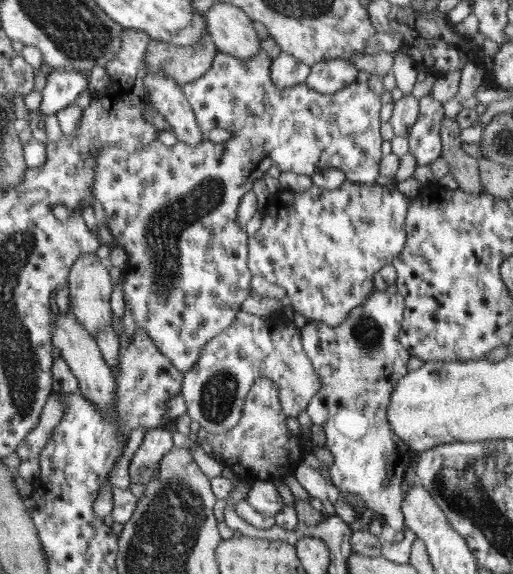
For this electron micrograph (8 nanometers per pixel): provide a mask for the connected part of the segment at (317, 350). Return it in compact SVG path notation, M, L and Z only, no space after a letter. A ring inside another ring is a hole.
M381 283L381 289L376 289L368 301L361 307L356 308L349 313L349 317L337 327L327 325L323 321L301 321L301 327L303 328L303 345L307 345L307 353L311 353L311 362L318 375L322 378L322 389L319 389L317 395L311 399L311 405L307 405L306 411L311 418L311 421L315 425L321 425L326 436L326 448L331 451L335 459L333 466L330 468L331 482L335 484L335 487L341 492L351 492L351 494L359 495L359 497L365 500L370 513L381 514L384 519L390 523L395 530L401 530L403 523L405 522L405 515L402 513L402 483L406 477L406 472L410 468L409 457L411 456L411 447L407 442L403 441L397 433L395 433L391 423L389 421L389 409L391 399L394 395L395 388L398 387L401 379L407 375L407 361L411 359L409 351L401 345L399 332L401 331L401 323L403 321L403 315L405 313L405 305L403 297L397 291L395 285L385 285Z

